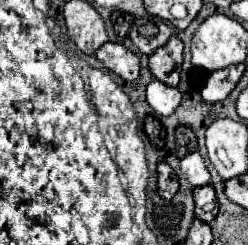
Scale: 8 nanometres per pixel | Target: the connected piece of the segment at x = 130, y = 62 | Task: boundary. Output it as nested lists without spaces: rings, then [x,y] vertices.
[[[103,44],[101,50],[97,50],[97,60],[111,72],[115,72],[123,80],[135,80],[139,76],[139,58],[125,50],[121,44]]]

